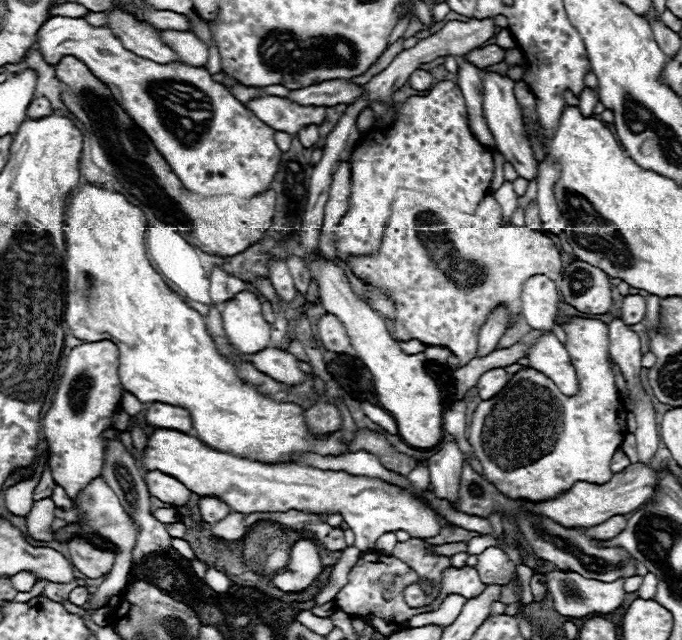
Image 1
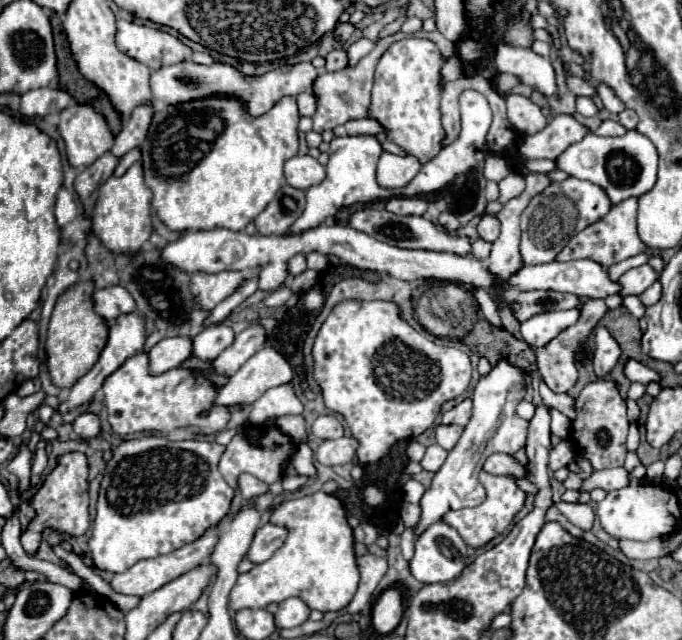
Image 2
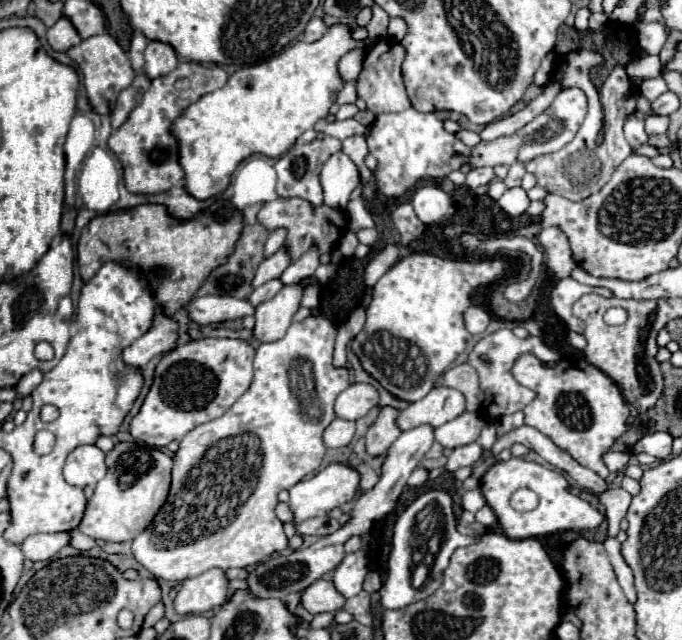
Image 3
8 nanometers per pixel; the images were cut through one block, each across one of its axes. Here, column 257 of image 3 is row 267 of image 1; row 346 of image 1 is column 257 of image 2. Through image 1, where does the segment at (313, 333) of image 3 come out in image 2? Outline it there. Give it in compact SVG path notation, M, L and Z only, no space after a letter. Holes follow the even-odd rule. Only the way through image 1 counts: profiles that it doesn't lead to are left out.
M268 428L268 432L264 432L260 436L260 444L250 444L242 434L236 434L234 440L228 444L226 452L222 454L220 458L220 472L224 476L224 480L236 488L236 480L238 480L238 474L242 472L248 472L248 474L254 474L256 478L270 478L270 480L280 480L280 470L282 470L282 464L294 454L294 444L290 442L288 436L284 436L278 428Z

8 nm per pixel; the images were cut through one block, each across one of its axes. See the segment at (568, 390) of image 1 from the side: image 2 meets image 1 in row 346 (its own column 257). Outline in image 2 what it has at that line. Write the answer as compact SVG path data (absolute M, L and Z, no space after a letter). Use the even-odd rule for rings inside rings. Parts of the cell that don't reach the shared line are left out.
M264 524L262 528L256 530L256 536L252 540L252 546L246 554L246 558L252 564L262 564L268 558L272 558L272 554L284 544L286 540L286 530L276 526L276 524Z

